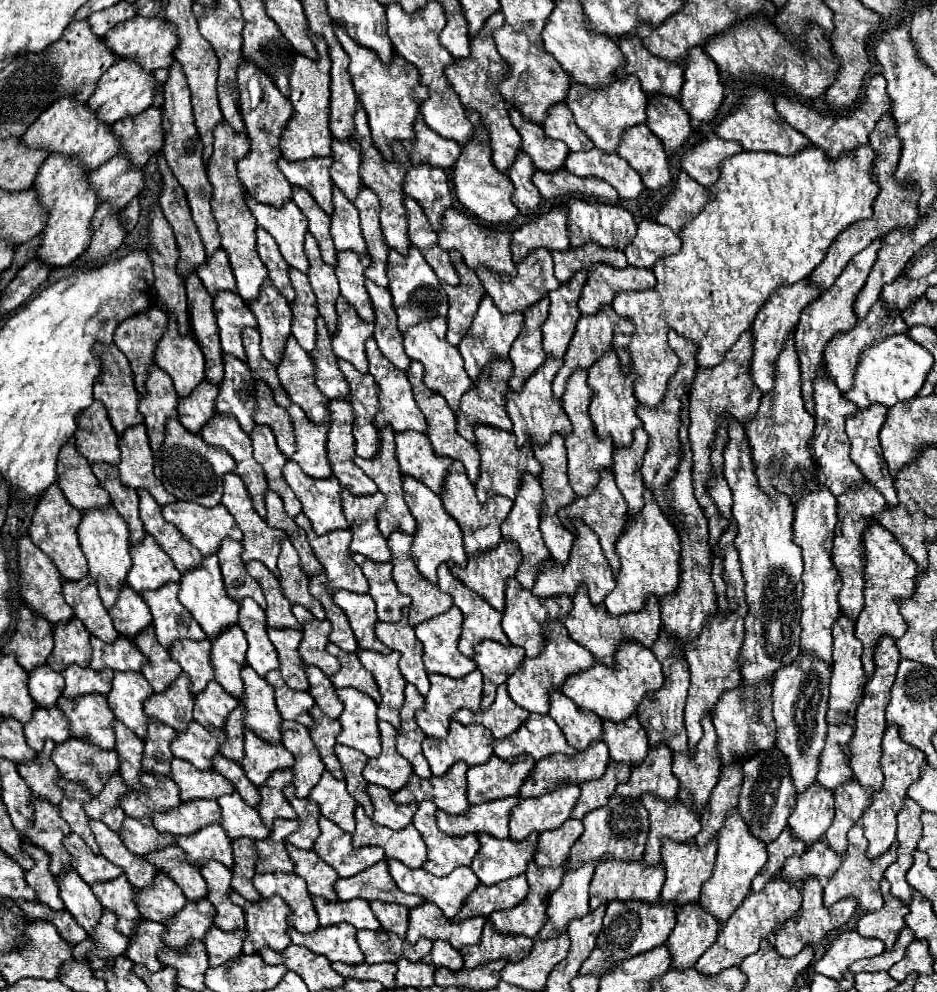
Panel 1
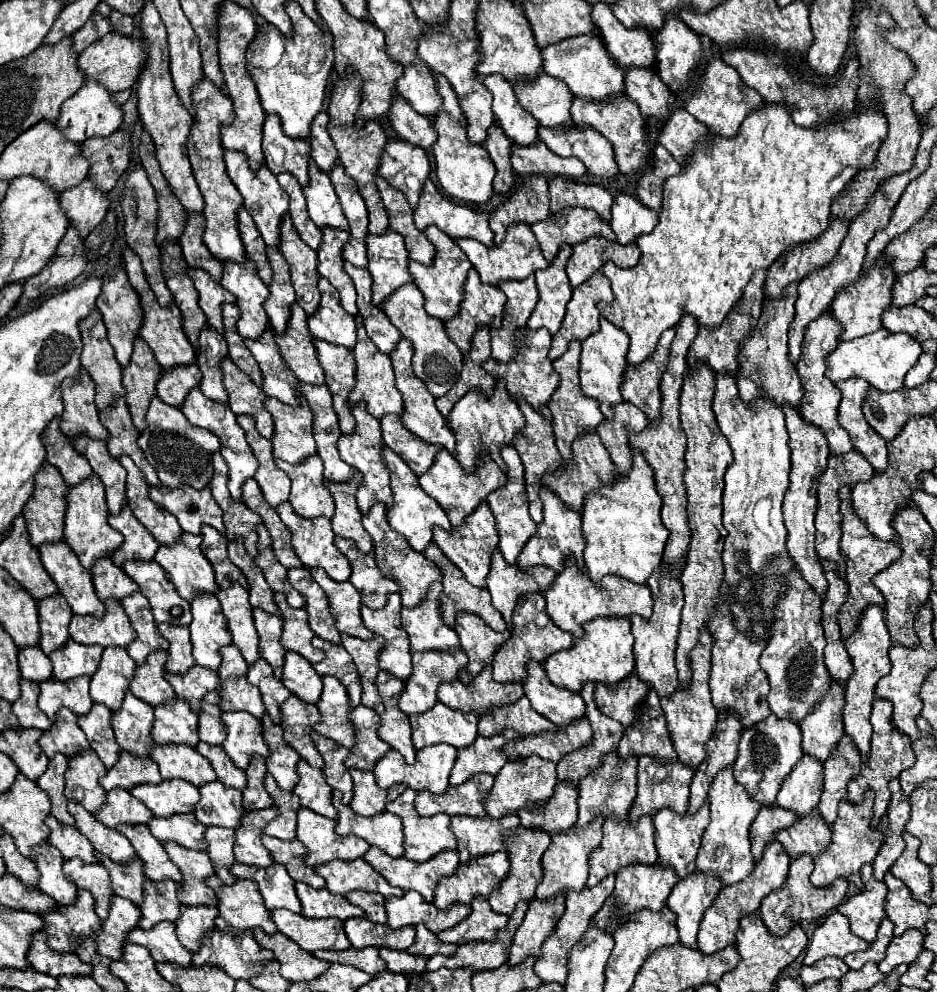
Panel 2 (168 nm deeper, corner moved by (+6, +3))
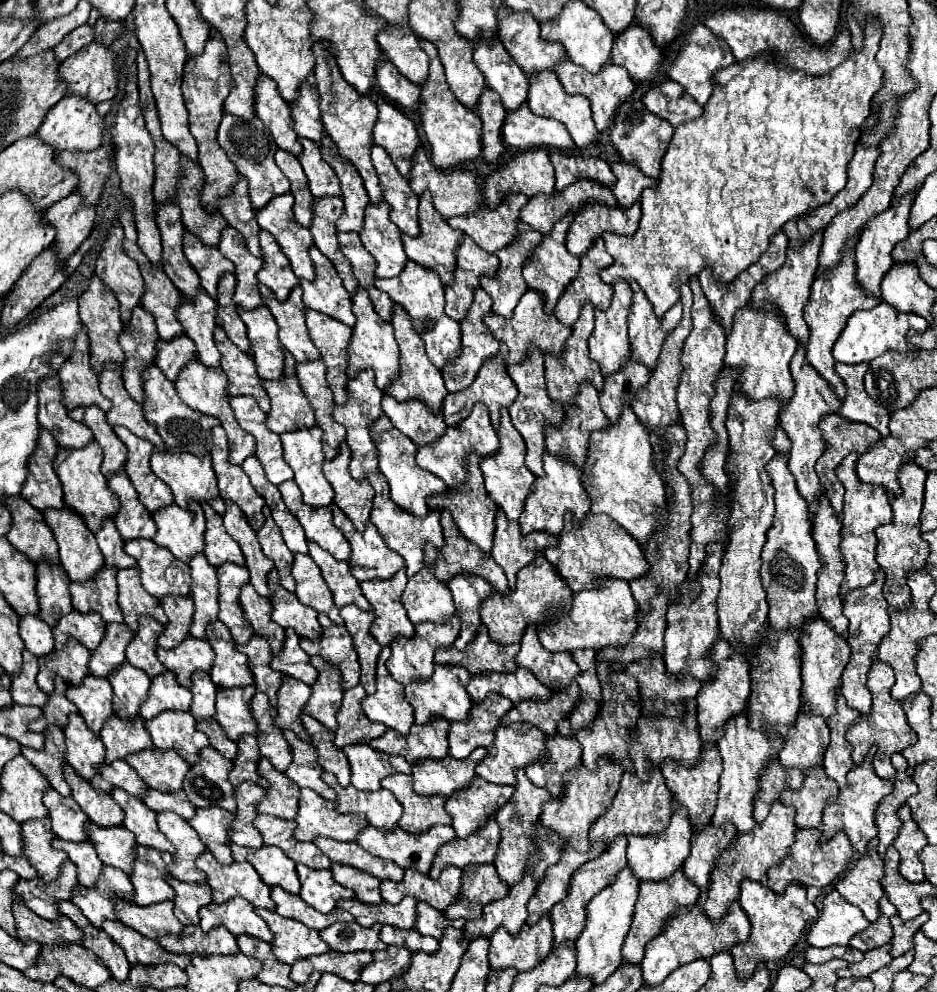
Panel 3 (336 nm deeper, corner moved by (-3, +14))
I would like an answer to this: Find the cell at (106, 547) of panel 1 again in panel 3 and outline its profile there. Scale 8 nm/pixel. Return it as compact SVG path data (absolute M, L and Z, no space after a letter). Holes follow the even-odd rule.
M90 440L88 446L78 448L78 450L58 448L58 454L54 458L54 470L62 482L66 506L74 508L86 520L86 524L92 532L96 532L100 528L100 522L104 518L114 518L114 514L120 506L116 494L108 488L108 480L100 472L100 464L102 464L102 448L96 440Z

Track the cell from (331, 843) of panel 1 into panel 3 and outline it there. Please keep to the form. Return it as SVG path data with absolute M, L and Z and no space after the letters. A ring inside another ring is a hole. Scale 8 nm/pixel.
M300 790L298 814L296 814L296 840L312 842L316 836L352 842L356 834L368 824L364 814L340 814L334 802L320 798L312 790Z

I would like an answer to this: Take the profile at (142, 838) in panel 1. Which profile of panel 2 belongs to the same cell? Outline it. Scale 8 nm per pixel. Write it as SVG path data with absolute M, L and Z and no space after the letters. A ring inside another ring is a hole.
M115 789L115 793L107 793L107 805L103 805L103 811L95 813L95 817L109 829L117 829L121 823L147 825L153 813L139 799L131 797L129 791Z

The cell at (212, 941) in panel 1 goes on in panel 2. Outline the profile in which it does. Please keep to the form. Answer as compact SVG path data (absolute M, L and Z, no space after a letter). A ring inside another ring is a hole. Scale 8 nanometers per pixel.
M185 907L179 915L179 923L175 923L177 937L183 943L183 947L191 949L193 953L199 951L203 939L207 937L207 931L215 929L215 919L219 917L219 911L215 907Z

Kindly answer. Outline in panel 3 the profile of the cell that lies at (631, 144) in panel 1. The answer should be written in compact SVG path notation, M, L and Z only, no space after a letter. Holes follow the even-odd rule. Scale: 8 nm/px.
M566 60L566 62L556 64L556 74L560 74L560 80L566 86L564 90L568 94L582 94L582 96L586 96L590 100L590 108L592 108L592 114L594 114L594 122L596 122L596 128L600 132L602 130L608 130L608 126L612 124L612 116L616 114L618 106L624 100L628 100L630 94L634 92L632 78L628 76L628 72L622 66L616 66L616 64L606 64L598 74L592 74L592 72L576 66L574 62Z

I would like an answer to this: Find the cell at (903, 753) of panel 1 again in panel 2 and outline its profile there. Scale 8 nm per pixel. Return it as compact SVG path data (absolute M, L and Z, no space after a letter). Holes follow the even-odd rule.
M875 699L873 703L873 713L871 713L871 723L873 723L873 739L871 739L871 757L867 763L861 765L861 773L855 781L849 785L849 795L847 799L853 803L861 803L867 791L875 793L875 805L873 805L873 819L871 819L871 829L877 829L881 817L887 813L889 807L889 781L899 777L903 769L909 769L915 765L915 753L911 749L911 739L903 733L899 733L893 725L893 705L883 699Z

